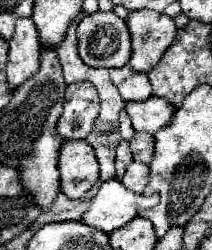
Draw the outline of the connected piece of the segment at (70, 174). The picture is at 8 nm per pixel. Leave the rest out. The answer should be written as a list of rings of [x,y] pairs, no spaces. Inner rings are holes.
[[[64,142],[58,158],[60,190],[74,200],[86,196],[100,180],[96,154],[88,142]]]

